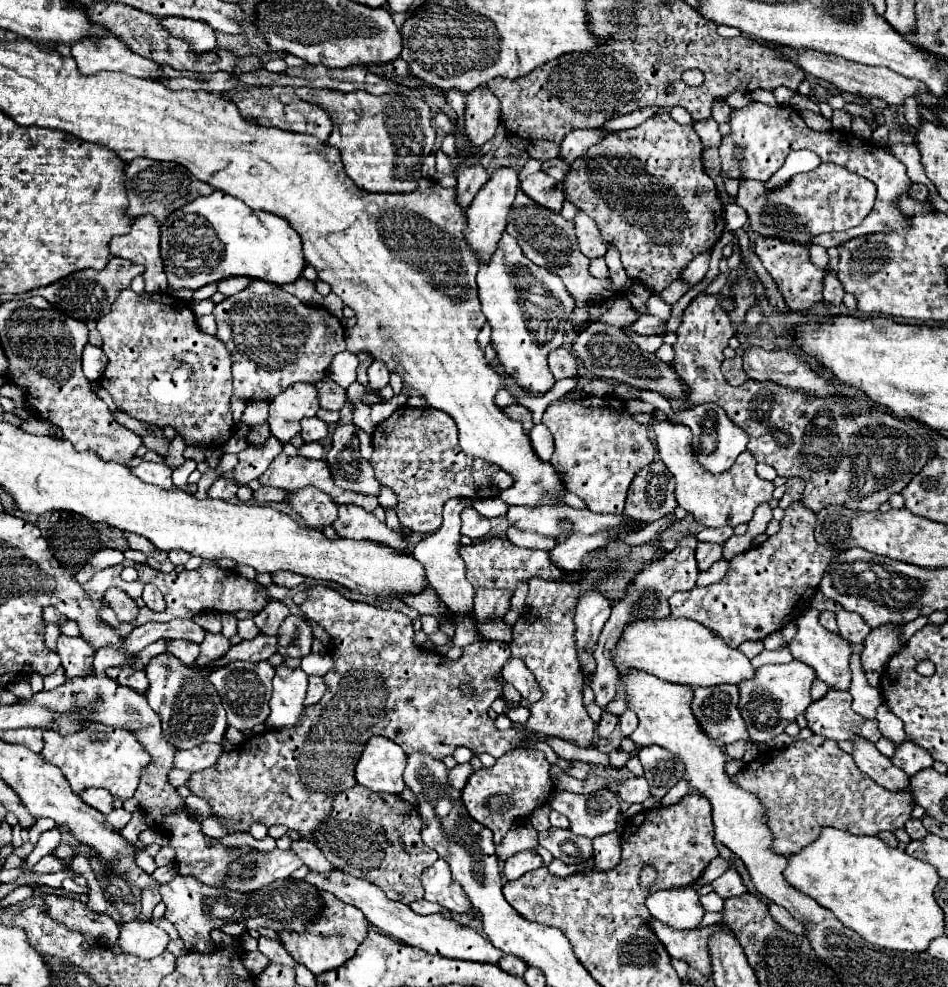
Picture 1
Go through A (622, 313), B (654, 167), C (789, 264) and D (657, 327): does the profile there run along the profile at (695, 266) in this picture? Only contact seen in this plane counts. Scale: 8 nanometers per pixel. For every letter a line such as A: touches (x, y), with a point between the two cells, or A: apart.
A: apart
B: touches (692, 259)
C: apart
D: apart

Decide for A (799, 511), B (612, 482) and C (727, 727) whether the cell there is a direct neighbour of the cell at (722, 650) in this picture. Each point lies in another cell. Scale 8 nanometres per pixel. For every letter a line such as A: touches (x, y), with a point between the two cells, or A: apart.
A: touches (706, 628)
B: apart
C: touches (715, 685)

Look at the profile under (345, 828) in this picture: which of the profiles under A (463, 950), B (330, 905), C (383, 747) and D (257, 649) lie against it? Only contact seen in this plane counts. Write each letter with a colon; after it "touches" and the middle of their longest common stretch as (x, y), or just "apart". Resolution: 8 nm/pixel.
A: touches (373, 883)
B: apart
C: touches (376, 791)
D: apart

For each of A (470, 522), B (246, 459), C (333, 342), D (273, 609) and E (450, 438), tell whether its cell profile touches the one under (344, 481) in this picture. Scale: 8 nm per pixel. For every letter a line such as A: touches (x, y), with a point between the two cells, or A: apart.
A: apart
B: apart
C: apart
D: apart
E: touches (374, 473)

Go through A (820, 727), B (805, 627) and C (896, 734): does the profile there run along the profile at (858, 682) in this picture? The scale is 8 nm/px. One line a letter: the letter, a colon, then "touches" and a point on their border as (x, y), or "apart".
A: touches (855, 711)
B: touches (851, 671)
C: touches (877, 708)

